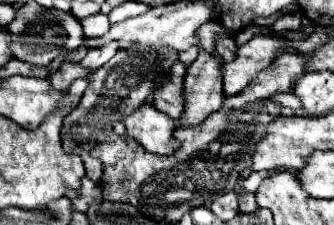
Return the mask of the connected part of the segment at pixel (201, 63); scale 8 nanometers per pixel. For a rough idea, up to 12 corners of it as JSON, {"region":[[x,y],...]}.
{"region":[[199,48],[185,76],[179,124],[219,110],[223,58]]}

